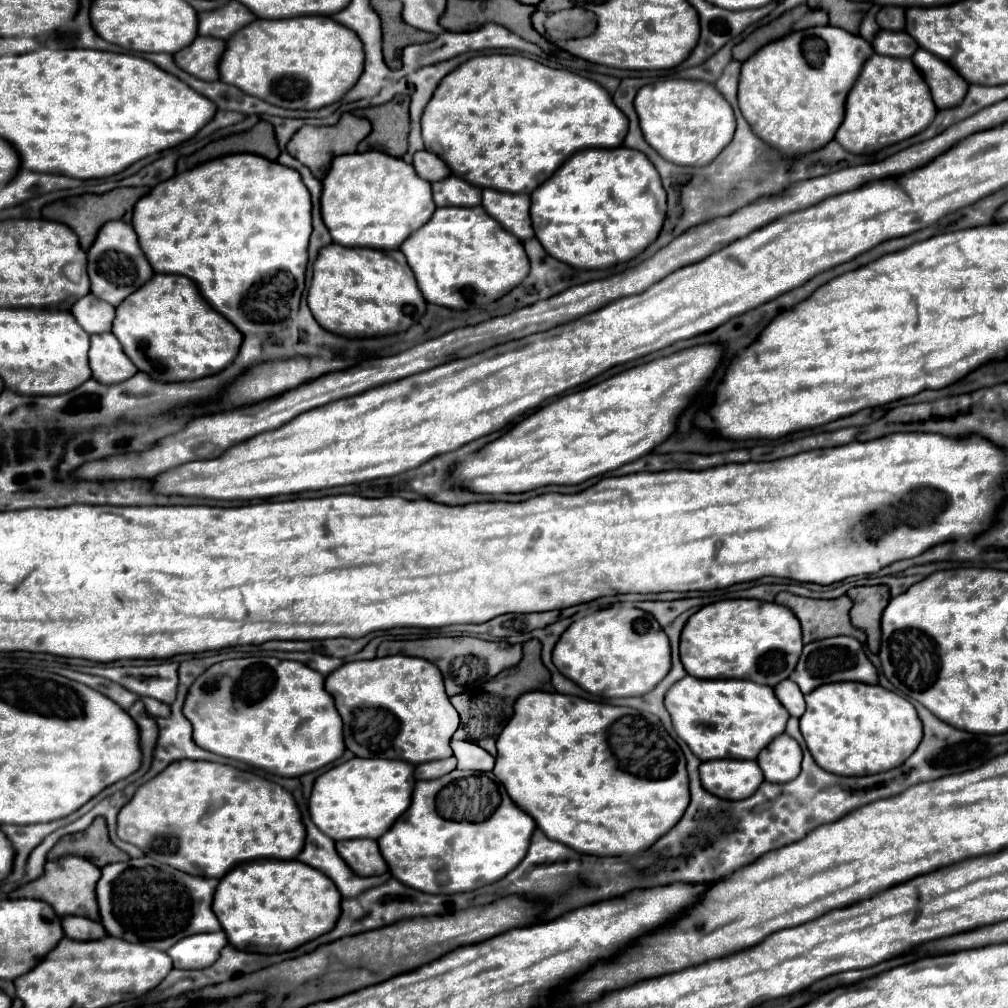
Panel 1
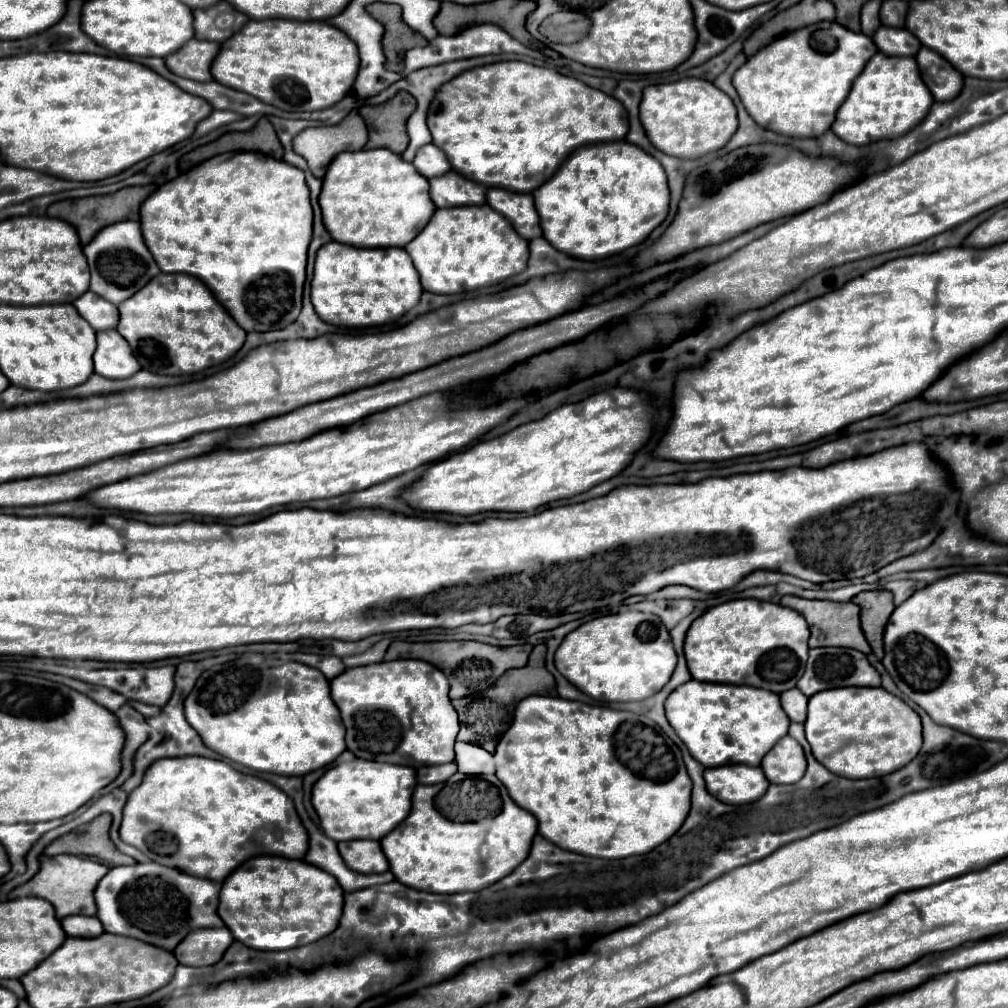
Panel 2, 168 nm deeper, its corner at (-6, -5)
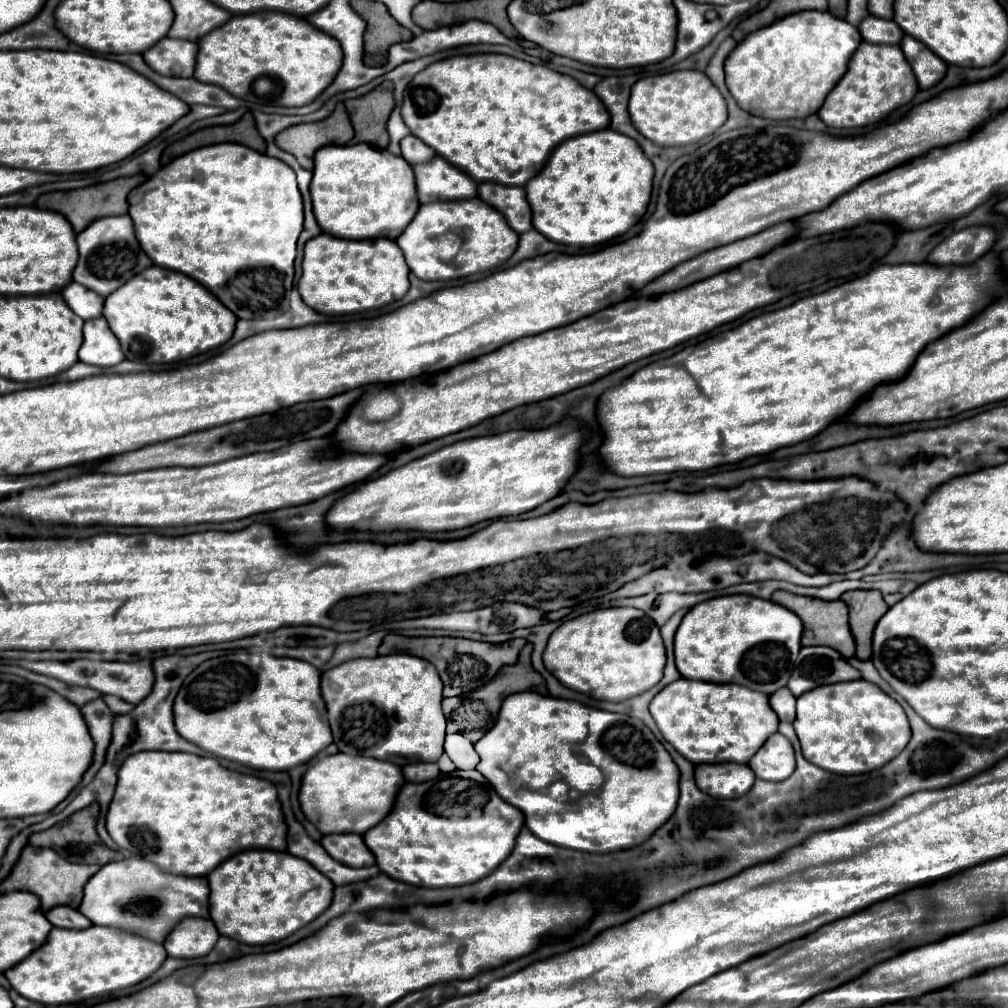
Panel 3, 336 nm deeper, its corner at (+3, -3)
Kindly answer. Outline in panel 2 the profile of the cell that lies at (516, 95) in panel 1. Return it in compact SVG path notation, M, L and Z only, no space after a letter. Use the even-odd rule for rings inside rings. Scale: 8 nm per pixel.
M504 61L464 71L456 79L444 83L428 109L428 129L432 133L432 143L446 153L452 169L460 175L486 187L532 193L546 183L578 147L622 141L628 131L628 119L626 109L618 99L592 89L574 77L524 61Z

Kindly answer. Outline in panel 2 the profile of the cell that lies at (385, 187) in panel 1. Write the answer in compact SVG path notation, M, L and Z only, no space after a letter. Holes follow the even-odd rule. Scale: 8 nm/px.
M388 149L336 155L324 177L320 207L324 215L324 227L328 229L330 237L338 243L354 247L406 247L406 243L410 243L410 239L414 239L422 231L422 227L436 211L428 193L428 179L422 177L412 167L412 163L402 161L400 155Z

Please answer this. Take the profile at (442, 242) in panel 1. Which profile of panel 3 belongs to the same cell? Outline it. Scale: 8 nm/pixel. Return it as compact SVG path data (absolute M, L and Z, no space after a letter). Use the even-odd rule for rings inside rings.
M479 197L475 199L461 199L461 201L435 201L425 203L419 207L413 221L407 225L407 229L397 239L397 245L401 247L405 261L409 269L423 281L451 281L451 279L463 279L473 273L483 273L489 269L495 269L503 265L517 249L519 235L509 229L505 217L497 213L491 205L485 205Z

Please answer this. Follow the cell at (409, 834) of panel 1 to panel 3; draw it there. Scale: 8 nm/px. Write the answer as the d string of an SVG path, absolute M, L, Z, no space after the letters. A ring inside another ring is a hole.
M479 771L461 775L465 777L405 783L393 811L363 835L379 869L391 879L415 887L469 885L491 875L509 857L523 825L523 813L499 799L495 791L491 797L491 785Z

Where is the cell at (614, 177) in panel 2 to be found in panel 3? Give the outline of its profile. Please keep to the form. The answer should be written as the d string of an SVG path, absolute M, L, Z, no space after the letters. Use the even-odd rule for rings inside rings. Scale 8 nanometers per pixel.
M613 129L593 131L567 139L553 149L545 169L527 183L527 201L533 209L533 227L555 243L563 245L601 245L627 233L647 211L653 189L653 163L631 137L613 133Z

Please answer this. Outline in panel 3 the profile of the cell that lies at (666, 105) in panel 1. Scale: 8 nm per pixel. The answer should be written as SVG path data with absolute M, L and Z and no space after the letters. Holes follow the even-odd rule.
M673 71L639 79L629 99L629 115L635 129L661 147L697 143L727 121L727 103L719 89L701 71Z

